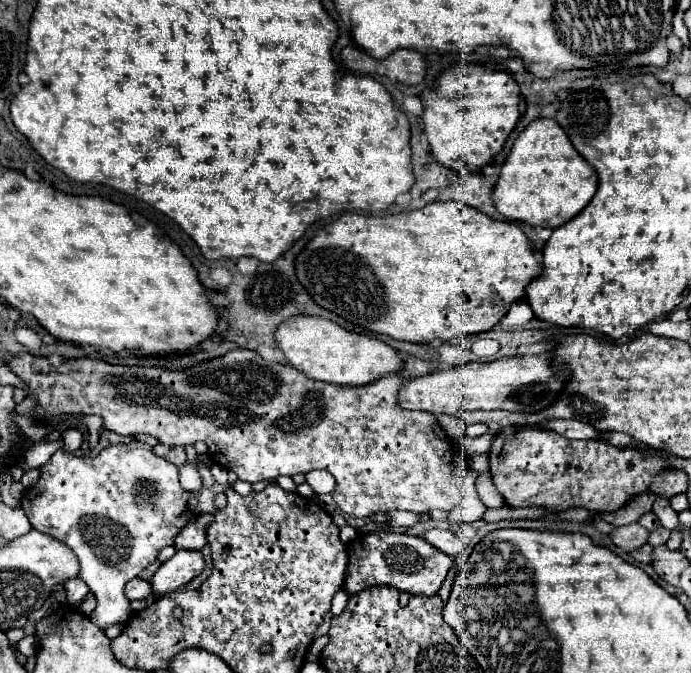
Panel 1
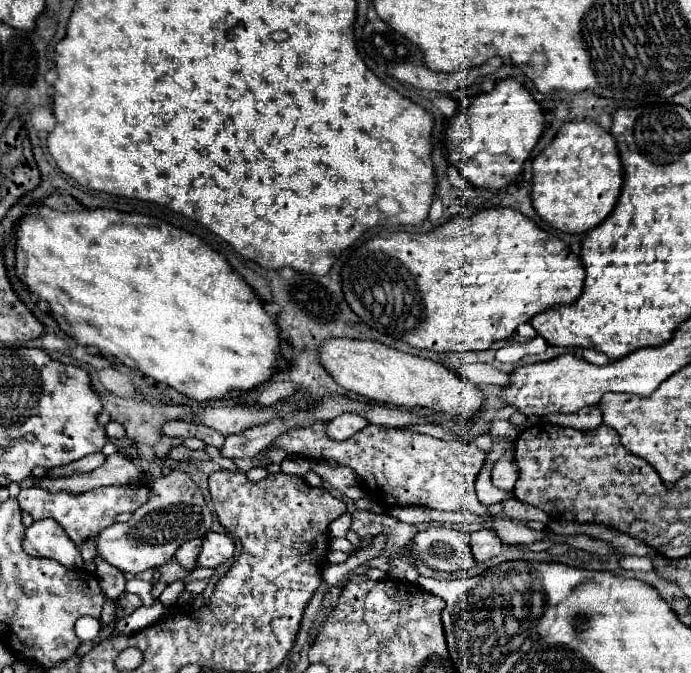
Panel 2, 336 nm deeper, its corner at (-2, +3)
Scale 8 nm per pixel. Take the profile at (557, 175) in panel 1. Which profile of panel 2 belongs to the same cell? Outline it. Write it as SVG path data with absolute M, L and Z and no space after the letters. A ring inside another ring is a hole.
M595 120L565 122L551 146L533 160L533 206L553 228L569 234L585 234L599 226L615 208L623 166L615 138Z

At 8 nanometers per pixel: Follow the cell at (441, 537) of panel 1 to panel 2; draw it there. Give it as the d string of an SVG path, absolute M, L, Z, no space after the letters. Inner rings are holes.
M479 530L479 532L471 534L471 546L473 546L475 560L485 562L485 560L491 560L501 554L503 540L491 530Z

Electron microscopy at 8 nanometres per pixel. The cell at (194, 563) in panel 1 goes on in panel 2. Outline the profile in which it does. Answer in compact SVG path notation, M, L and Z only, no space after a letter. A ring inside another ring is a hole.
M209 532L203 538L203 548L199 554L199 566L203 568L217 568L227 562L235 552L235 540L229 534Z

